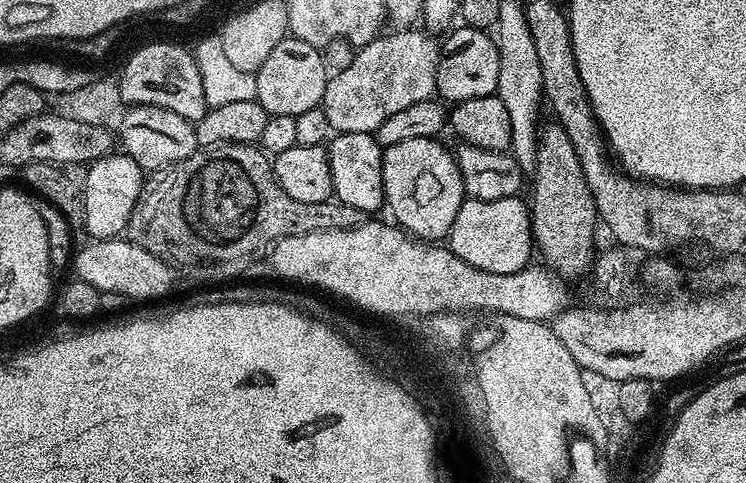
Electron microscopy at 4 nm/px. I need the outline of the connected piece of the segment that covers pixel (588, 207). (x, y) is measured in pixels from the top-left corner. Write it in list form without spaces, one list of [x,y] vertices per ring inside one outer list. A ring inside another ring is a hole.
[[[557,122],[547,124],[537,135],[535,170],[530,176],[533,241],[545,260],[543,263],[561,279],[571,280],[589,273],[593,267],[599,212],[565,128]]]

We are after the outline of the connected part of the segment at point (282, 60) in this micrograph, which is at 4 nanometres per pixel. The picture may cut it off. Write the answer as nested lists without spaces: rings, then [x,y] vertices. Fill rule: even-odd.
[[[289,35],[274,51],[266,57],[266,62],[256,73],[256,99],[269,116],[294,116],[306,110],[321,107],[326,94],[330,69],[324,65],[324,56],[319,47],[310,42],[302,42],[298,37]]]

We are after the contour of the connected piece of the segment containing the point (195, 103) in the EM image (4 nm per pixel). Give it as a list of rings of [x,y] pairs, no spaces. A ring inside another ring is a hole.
[[[160,40],[157,44],[144,44],[124,64],[118,75],[120,97],[125,105],[149,104],[164,107],[166,110],[180,114],[182,118],[195,122],[208,113],[206,90],[202,90],[202,74],[198,62],[191,51],[180,44],[171,44]]]

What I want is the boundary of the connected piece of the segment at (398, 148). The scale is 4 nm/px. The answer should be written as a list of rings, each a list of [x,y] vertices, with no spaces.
[[[409,138],[406,142],[397,142],[395,146],[384,149],[384,157],[382,158],[382,186],[384,187],[384,202],[387,211],[392,211],[391,219],[395,221],[399,227],[405,232],[425,241],[440,242],[447,237],[448,231],[454,226],[454,218],[458,218],[458,210],[465,202],[466,195],[464,190],[462,174],[459,172],[459,162],[456,160],[453,149],[443,148],[441,141],[436,138]]]

